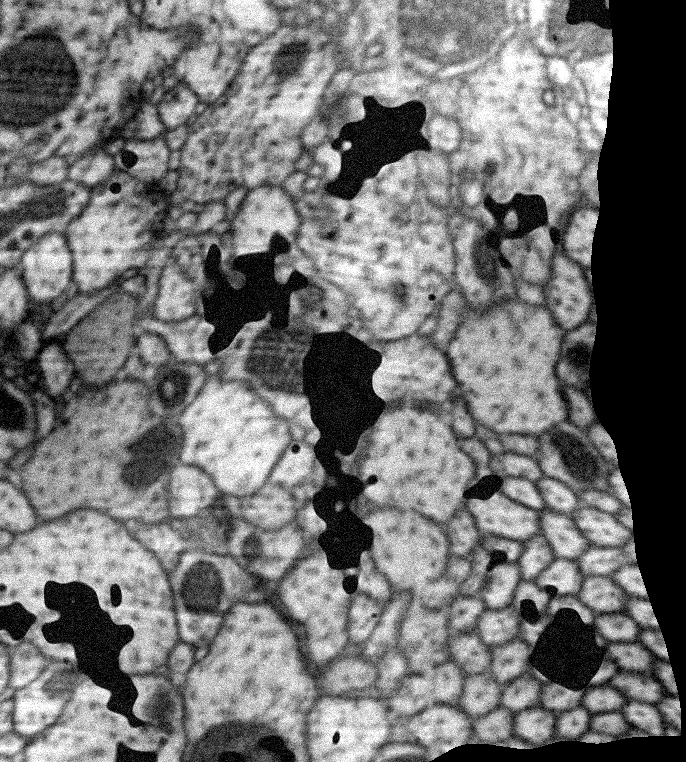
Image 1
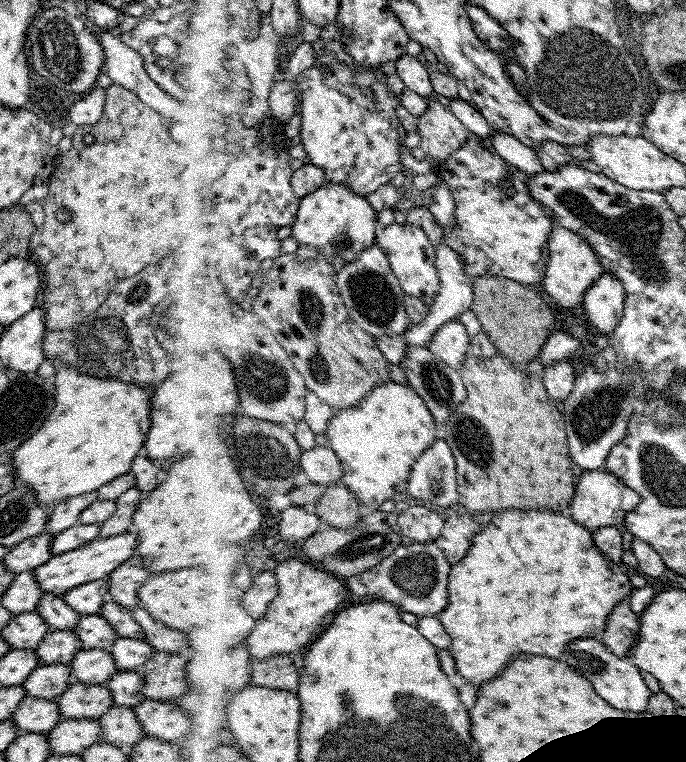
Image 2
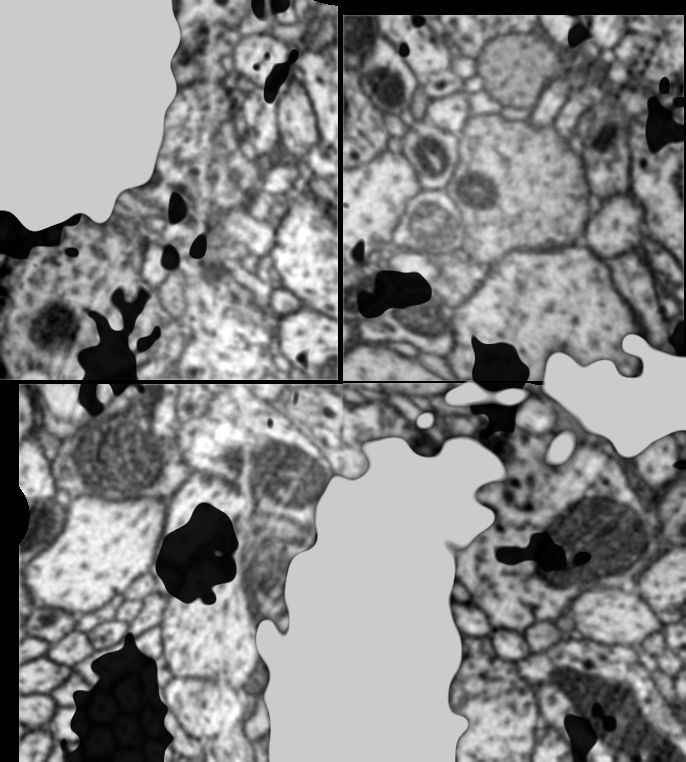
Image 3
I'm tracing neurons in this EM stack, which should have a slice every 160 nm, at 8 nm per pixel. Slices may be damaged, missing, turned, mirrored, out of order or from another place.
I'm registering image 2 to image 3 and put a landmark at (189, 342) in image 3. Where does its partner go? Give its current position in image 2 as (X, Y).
(204, 226)

